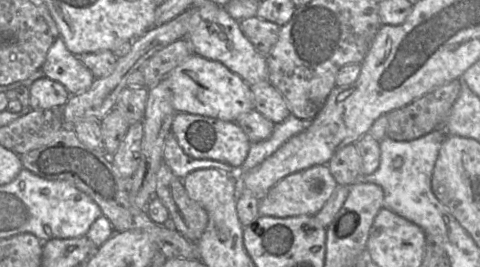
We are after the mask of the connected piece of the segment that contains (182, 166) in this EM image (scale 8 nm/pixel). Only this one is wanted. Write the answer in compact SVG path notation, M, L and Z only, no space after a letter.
M170 132L164 141L162 160L178 178L185 178L190 172L202 168L217 168L230 175L238 175L238 169L230 165L208 159L194 159L179 146L175 136Z

